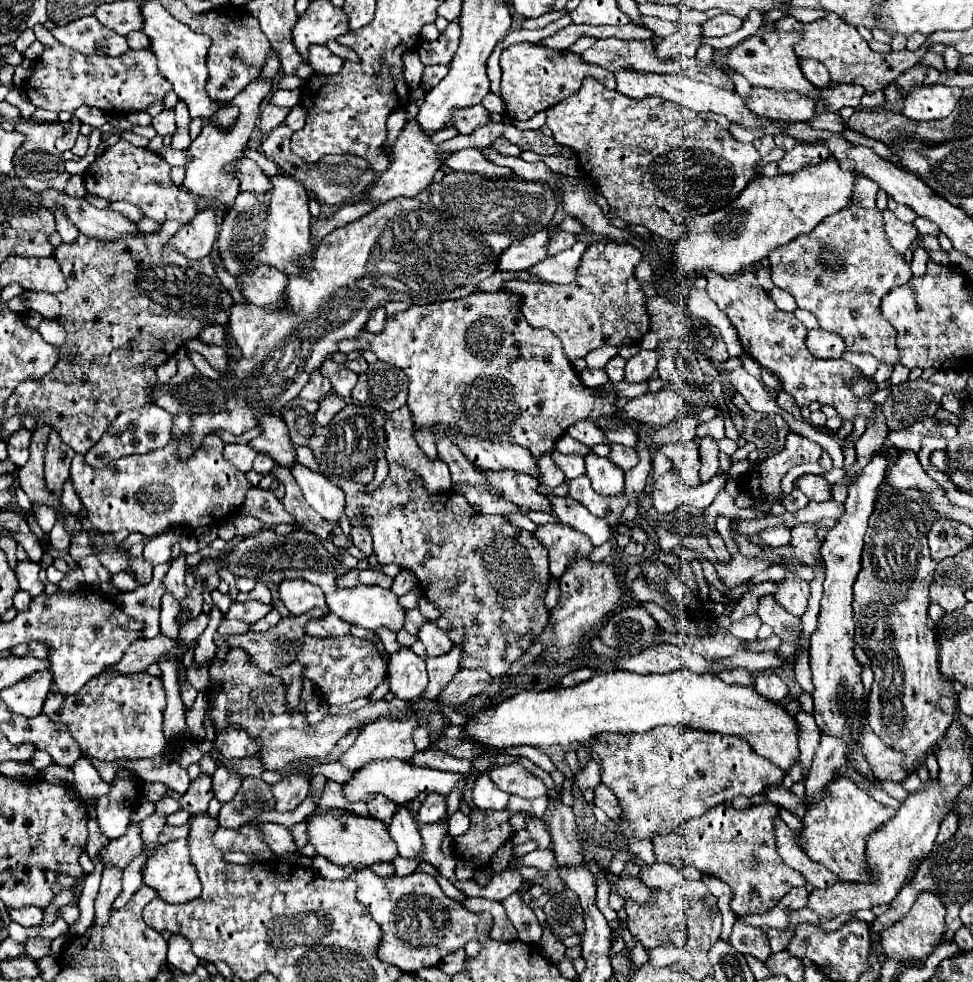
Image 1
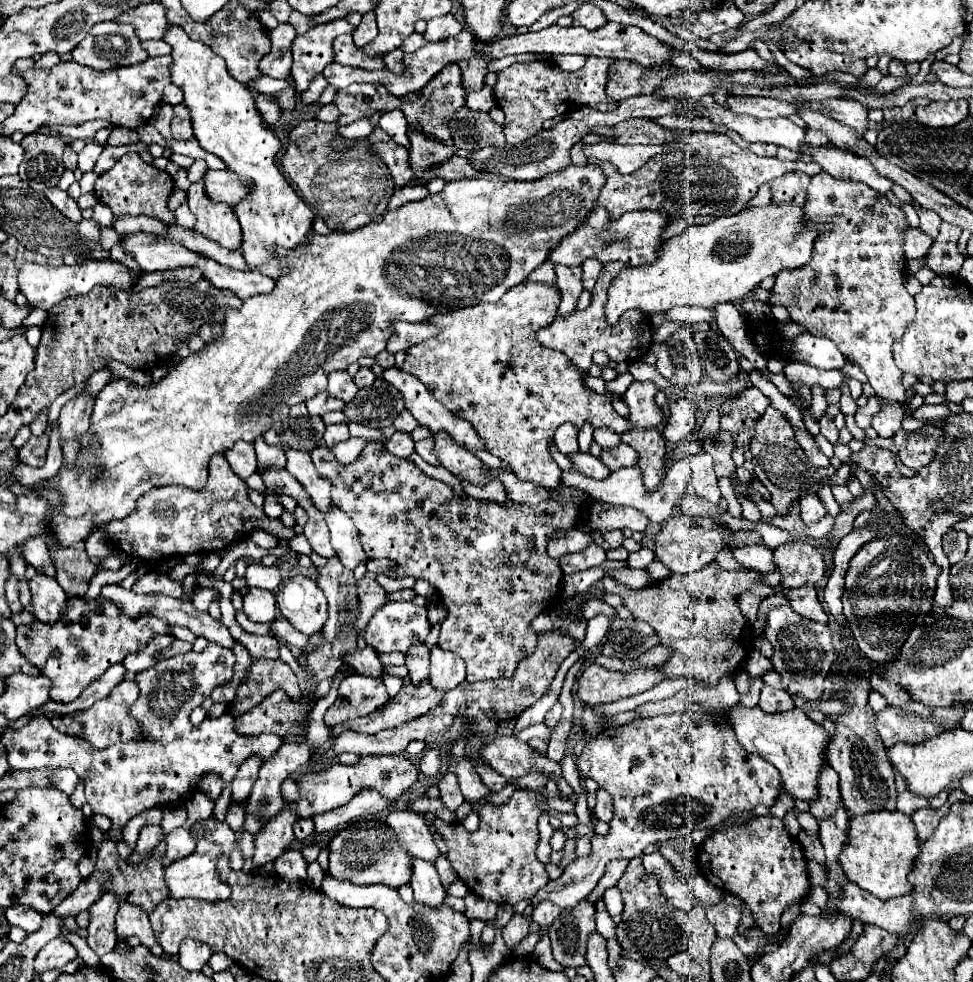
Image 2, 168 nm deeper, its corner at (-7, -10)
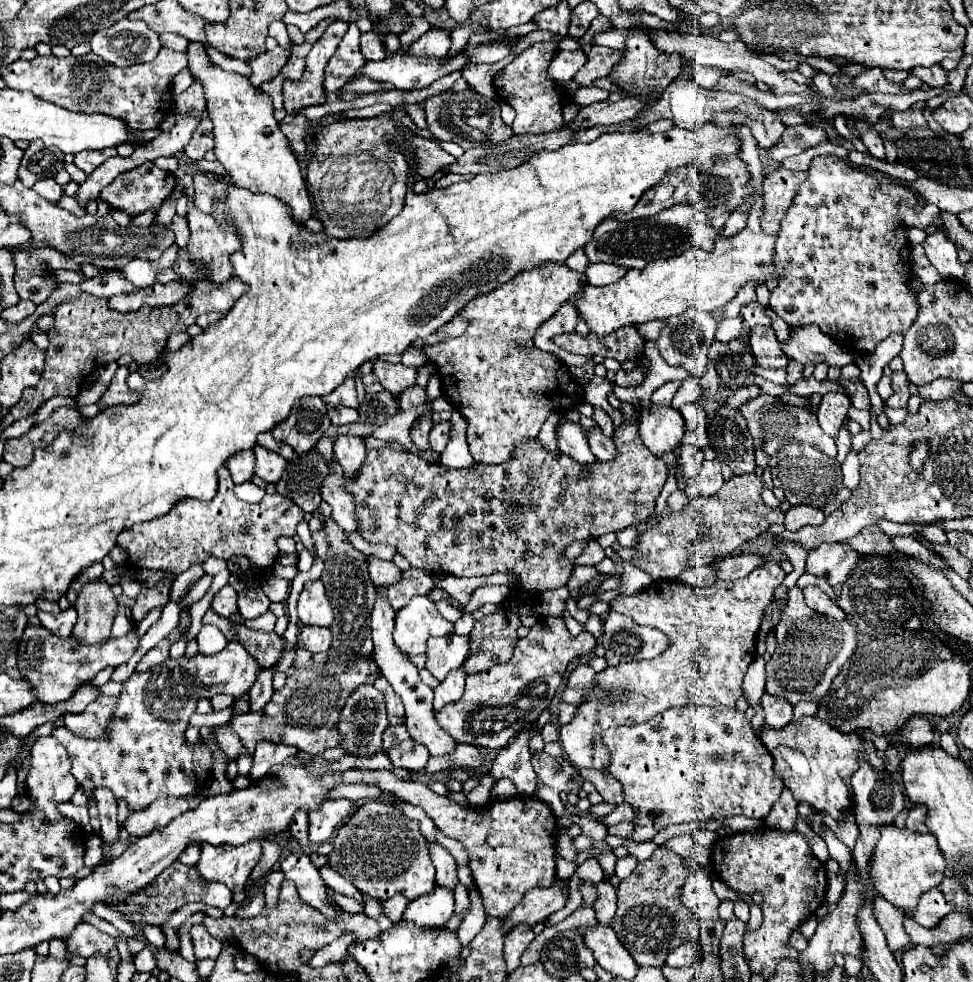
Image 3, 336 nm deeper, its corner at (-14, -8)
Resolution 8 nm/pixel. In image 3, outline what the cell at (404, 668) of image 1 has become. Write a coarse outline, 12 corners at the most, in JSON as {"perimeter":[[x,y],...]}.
{"perimeter":[[469,637],[427,641],[427,669],[443,681],[469,653]]}

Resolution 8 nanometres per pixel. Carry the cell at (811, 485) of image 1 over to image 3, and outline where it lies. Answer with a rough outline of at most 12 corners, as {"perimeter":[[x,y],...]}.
{"perimeter":[[793,505],[785,513],[785,529],[821,525],[821,509]]}

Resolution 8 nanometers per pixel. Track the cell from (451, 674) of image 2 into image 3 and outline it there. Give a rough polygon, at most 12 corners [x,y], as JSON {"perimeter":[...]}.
{"perimeter":[[455,669],[435,689],[433,709],[463,697],[465,671]]}

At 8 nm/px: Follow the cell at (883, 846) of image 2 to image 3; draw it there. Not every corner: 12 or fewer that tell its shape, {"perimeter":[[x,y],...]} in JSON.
{"perimeter":[[881,827],[871,879],[913,913],[945,877],[931,833]]}

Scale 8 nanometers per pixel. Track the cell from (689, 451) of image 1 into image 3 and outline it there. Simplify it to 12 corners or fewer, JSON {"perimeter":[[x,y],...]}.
{"perimeter":[[703,461],[687,481],[689,499],[711,497],[721,489],[719,461]]}

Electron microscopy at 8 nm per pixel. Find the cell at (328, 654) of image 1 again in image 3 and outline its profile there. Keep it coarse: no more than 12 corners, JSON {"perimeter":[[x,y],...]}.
{"perimeter":[[361,685],[339,719],[339,747],[353,757],[381,749],[383,693]]}

